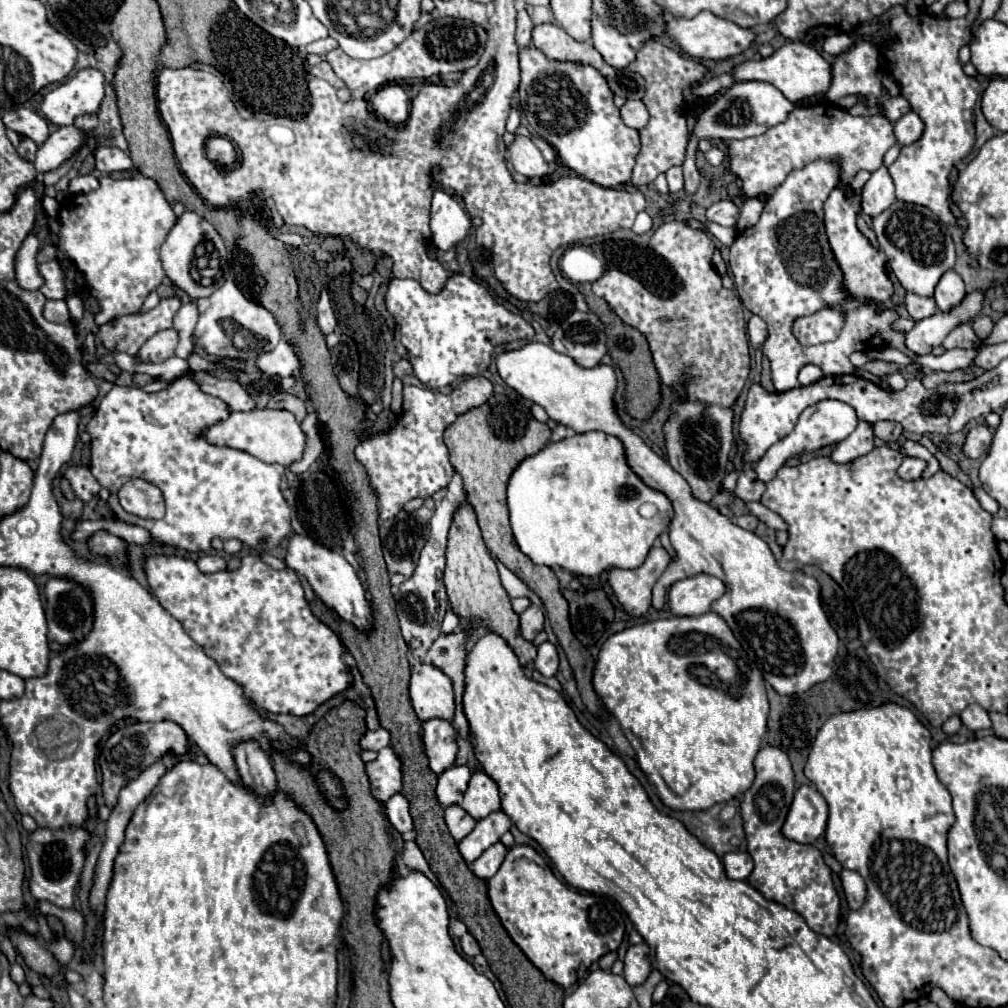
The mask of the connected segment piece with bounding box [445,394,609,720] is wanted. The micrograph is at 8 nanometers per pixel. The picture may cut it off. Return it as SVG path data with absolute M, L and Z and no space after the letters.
M493 394L483 406L473 408L459 416L447 430L445 430L445 444L449 448L449 460L455 472L463 478L463 490L467 494L469 504L473 506L477 514L477 522L483 534L483 542L487 544L489 552L501 560L513 574L517 574L545 604L547 616L551 620L551 628L561 644L561 648L567 654L567 660L573 668L573 676L577 680L579 694L583 698L583 704L595 718L609 718L609 714L603 710L603 704L599 704L599 698L593 690L591 678L593 678L593 658L587 652L585 646L573 636L571 624L569 624L569 606L567 600L563 598L559 590L559 580L555 576L555 586L553 586L553 570L547 566L537 566L533 564L517 546L511 526L509 526L509 512L507 512L507 482L513 474L513 470L527 458L533 456L535 452L543 450L551 438L551 428L547 424L541 424L533 418L529 412L527 402L517 398L517 404L509 400L509 396L503 394Z

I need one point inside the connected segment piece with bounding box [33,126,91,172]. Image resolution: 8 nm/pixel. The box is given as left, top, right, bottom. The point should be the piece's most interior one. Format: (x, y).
(62, 143)

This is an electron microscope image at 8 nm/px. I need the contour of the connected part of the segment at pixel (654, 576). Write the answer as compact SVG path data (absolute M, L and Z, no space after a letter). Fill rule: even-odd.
M653 546L645 558L645 562L635 570L611 568L609 570L609 586L613 588L615 598L621 602L627 614L643 616L651 604L651 588L659 580L659 576L669 566L671 556L661 546Z

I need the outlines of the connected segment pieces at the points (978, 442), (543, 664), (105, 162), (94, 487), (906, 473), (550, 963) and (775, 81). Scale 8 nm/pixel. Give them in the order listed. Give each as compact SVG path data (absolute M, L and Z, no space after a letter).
M979 424L979 426L973 426L969 432L967 432L967 438L965 438L965 444L963 444L963 454L967 458L979 458L983 452L987 452L987 448L991 446L991 440L993 440L993 434L989 430L987 424Z
M543 642L537 648L537 658L535 658L535 668L543 674L543 676L555 676L557 668L559 668L559 656L557 650L551 642Z
M99 146L95 150L95 162L97 162L97 170L101 172L115 172L115 170L129 170L131 158L127 152L119 150L117 146Z
M79 465L70 466L65 471L65 478L67 478L68 482L71 482L71 487L76 497L83 502L89 502L101 490L100 484L89 470L88 467Z
M905 456L897 474L903 478L903 480L917 480L921 478L921 472L927 468L927 462L921 460L921 458L911 458L911 456Z
M531 846L509 848L499 872L487 882L487 886L491 904L513 942L545 974L545 978L563 988L569 988L573 986L573 982L581 980L593 962L597 962L607 952L615 952L623 940L625 924L621 908L617 908L609 896L585 894L563 884Z
M787 42L781 46L773 56L761 58L761 60L743 60L741 64L731 68L733 82L743 80L757 80L757 82L769 82L775 88L779 88L787 100L799 102L803 98L811 98L815 94L823 94L831 86L831 64L811 46L803 42Z

